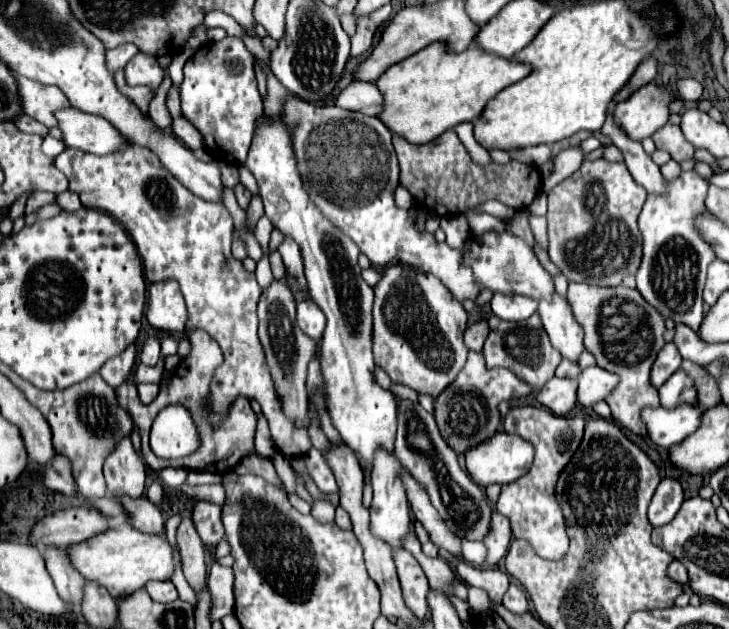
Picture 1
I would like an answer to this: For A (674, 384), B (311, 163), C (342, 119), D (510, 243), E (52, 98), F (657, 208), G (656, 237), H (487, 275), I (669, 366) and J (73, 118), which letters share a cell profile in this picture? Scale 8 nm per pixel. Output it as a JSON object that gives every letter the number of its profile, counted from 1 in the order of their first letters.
{"A":1,"B":2,"C":2,"D":3,"E":4,"F":5,"G":5,"H":3,"I":6,"J":7}

